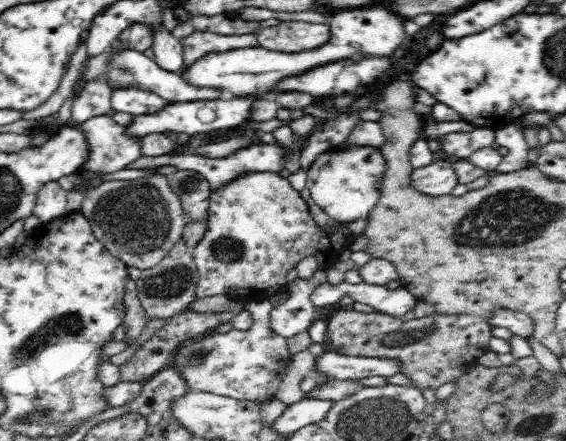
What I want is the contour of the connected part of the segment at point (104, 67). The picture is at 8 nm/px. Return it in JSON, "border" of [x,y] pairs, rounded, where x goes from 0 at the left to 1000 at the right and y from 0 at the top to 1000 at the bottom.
{"border":[[[187,113],[180,120],[154,122],[143,143],[143,161],[138,175],[131,177],[129,202],[124,220],[113,229],[111,243],[101,259],[78,265],[76,274],[99,277],[106,288],[125,279],[125,240],[150,202],[148,193],[163,184],[182,179],[191,200],[201,204],[244,202],[261,206],[293,224],[300,234],[322,236],[336,229],[360,229],[364,224],[394,224],[394,215],[385,204],[353,204],[353,200],[336,197],[323,179],[318,179],[314,163],[297,161],[274,136],[261,132],[256,122],[233,113]]]}

